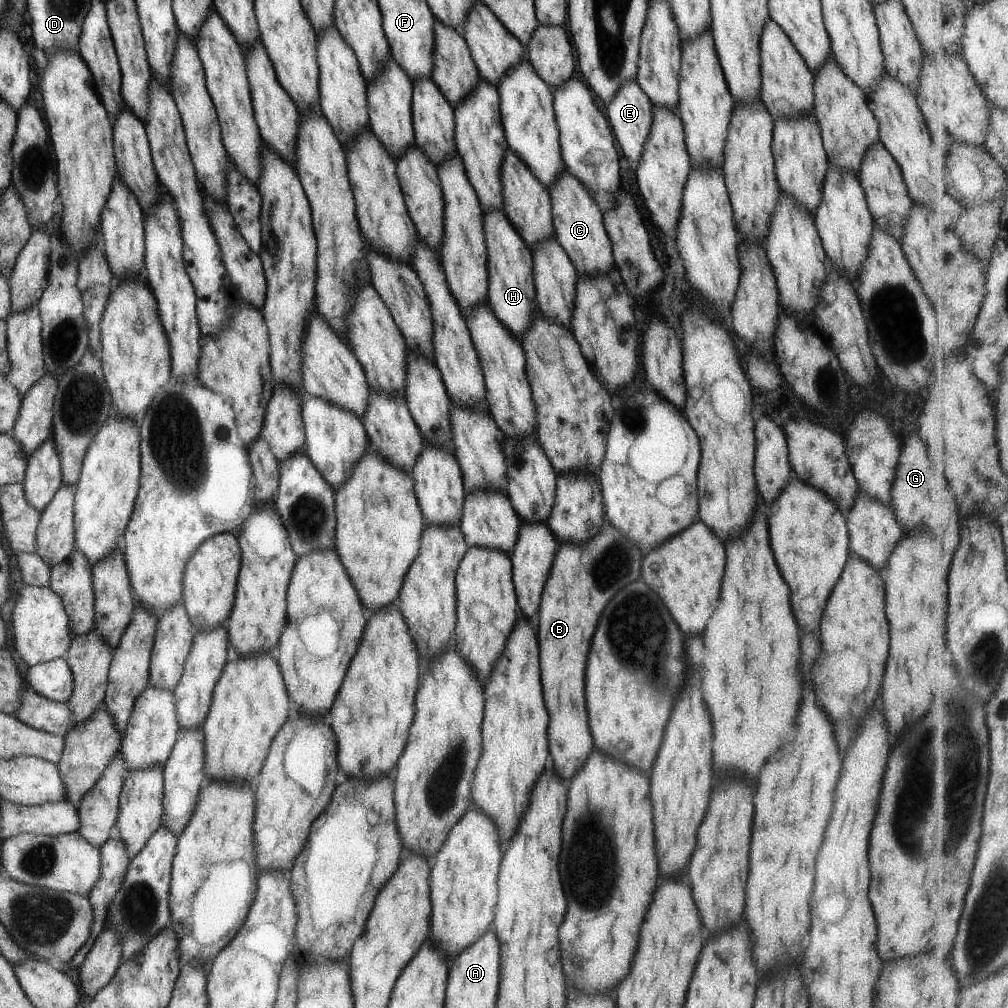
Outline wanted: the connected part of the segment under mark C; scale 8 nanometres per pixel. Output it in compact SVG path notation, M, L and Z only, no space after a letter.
M563 167L561 174L553 180L553 186L546 190L549 194L549 210L553 220L553 232L557 244L565 251L567 258L571 261L573 268L581 278L595 278L595 274L605 274L607 268L611 268L611 244L609 236L603 226L602 214L593 200L593 196L585 190L573 174L569 174Z

